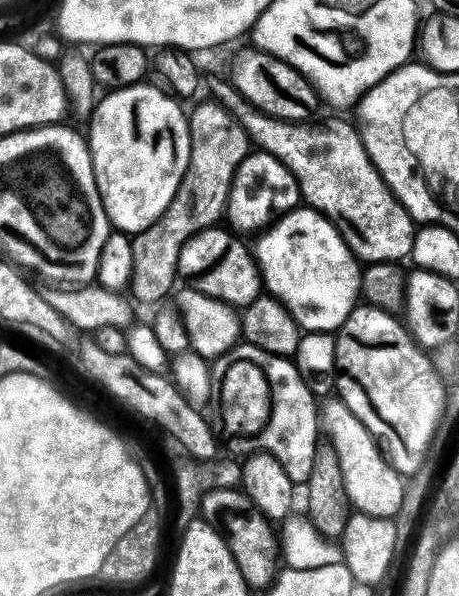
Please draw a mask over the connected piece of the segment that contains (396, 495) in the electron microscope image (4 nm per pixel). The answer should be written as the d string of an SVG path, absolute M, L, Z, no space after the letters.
M326 398L320 404L320 428L339 458L349 503L363 516L394 520L404 503L407 481L390 465L364 422L348 410L341 398Z

